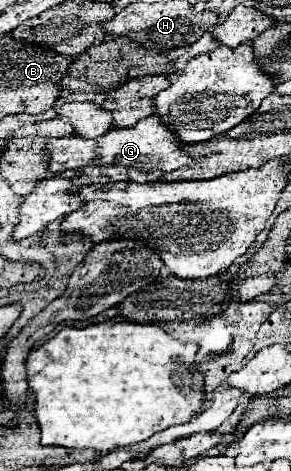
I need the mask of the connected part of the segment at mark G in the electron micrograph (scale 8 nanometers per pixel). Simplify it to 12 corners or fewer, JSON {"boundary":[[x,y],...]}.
{"boundary":[[150,115],[106,137],[50,139],[50,171],[74,185],[154,183],[192,165]]}

